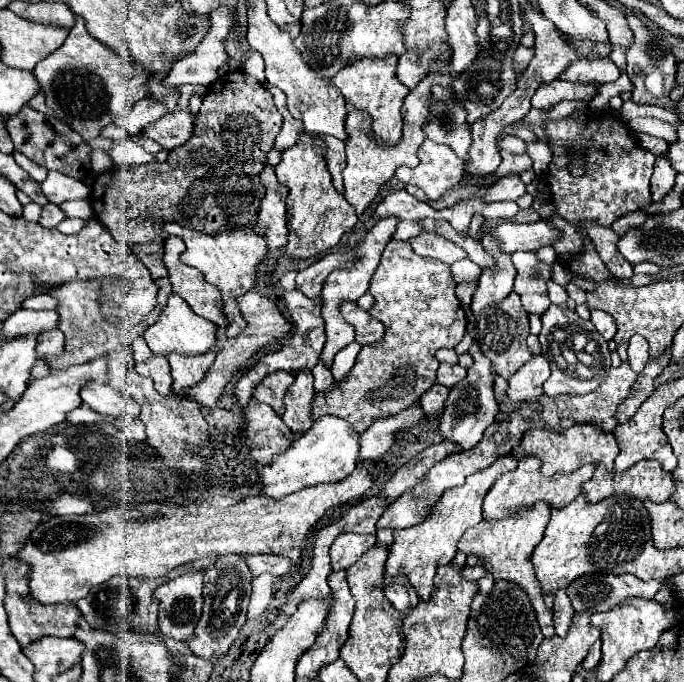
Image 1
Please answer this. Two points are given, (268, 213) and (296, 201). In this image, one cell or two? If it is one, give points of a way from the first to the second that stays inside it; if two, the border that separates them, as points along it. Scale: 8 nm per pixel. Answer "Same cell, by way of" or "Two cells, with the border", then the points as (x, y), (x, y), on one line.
Two cells, with the border (274, 167), (277, 180), (288, 188), (288, 196), (286, 199), (286, 223), (288, 228), (288, 242), (285, 247), (282, 247), (282, 249)

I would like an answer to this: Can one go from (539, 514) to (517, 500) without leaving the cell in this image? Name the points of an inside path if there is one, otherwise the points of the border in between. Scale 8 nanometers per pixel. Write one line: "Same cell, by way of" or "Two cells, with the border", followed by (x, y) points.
Two cells, with the border (483, 520), (501, 521), (507, 518), (519, 517), (520, 513), (533, 508), (540, 501), (547, 503), (548, 507), (551, 507)

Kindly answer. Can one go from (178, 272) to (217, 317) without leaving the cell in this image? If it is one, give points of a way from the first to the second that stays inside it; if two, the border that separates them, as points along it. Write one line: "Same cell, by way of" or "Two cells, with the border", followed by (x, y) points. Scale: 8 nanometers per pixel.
Same cell, by way of (180, 290)

